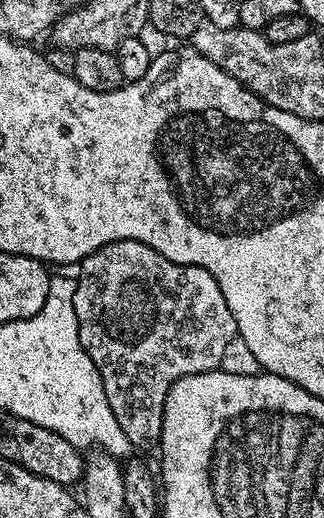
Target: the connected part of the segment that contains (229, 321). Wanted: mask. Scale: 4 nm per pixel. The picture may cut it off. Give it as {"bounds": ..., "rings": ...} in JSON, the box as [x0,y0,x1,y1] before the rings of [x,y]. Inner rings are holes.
{"bounds":[73,240,238,449],"rings":[[[112,240],[107,246],[95,250],[87,259],[82,260],[79,271],[81,271],[81,276],[76,277],[77,289],[75,290],[73,305],[75,306],[75,318],[79,326],[79,338],[83,350],[87,350],[91,362],[95,362],[95,366],[103,378],[103,390],[107,394],[107,402],[111,406],[119,426],[123,426],[123,434],[127,434],[127,442],[134,449],[156,449],[161,442],[163,410],[167,402],[167,394],[171,390],[173,383],[179,378],[191,374],[218,371],[223,353],[227,351],[227,342],[238,339],[237,323],[231,314],[231,310],[227,310],[227,298],[223,298],[223,290],[219,290],[215,278],[211,278],[211,274],[207,274],[207,270],[171,262],[167,258],[163,258],[163,254],[151,250],[151,246],[147,246],[138,240]]]}

